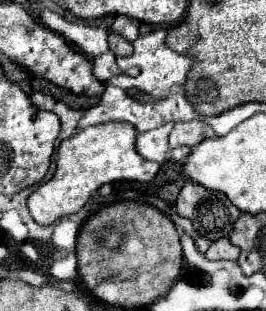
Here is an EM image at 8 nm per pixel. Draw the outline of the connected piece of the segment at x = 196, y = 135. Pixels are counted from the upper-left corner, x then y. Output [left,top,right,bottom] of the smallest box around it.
[169,120,217,148]

